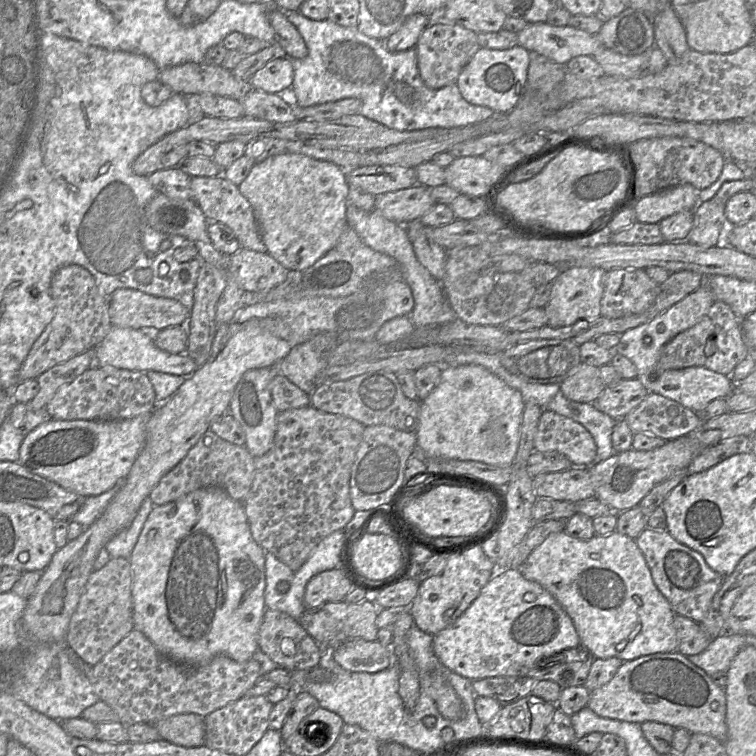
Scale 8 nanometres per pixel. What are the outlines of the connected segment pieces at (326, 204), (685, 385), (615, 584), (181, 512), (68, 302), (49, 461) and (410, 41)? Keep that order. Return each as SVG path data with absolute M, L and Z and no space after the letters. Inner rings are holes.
M298 154L271 156L255 164L238 189L253 209L267 253L289 271L300 271L311 267L335 247L346 229L349 192L346 171L332 163Z
M703 284L693 293L689 294L684 299L671 306L666 312L655 317L652 321L641 324L624 332L620 336L619 343L615 349L607 350L613 350L613 356L617 353L622 354L635 364L637 368L637 379L645 386L649 393L662 395L695 412L699 412L703 410L711 401L718 398L727 398L736 389L735 383L730 376L717 373L705 367L680 367L680 365L677 364L680 361L676 361L674 356L672 356L673 360L671 361L671 353L664 353L664 351L662 351L662 347L679 333L699 323L709 312L709 309L713 303L714 298L710 288L707 286L707 284Z
M616 530L604 536L596 534L589 540L571 537L566 531L551 533L530 553L520 571L527 580L539 583L553 595L571 618L581 645L595 658L616 657L624 662L649 654L677 651L676 614L655 585L636 539Z
M210 486L190 492L178 500L154 506L129 558L132 571L134 629L142 632L167 658L190 667L208 664L214 657L224 655L236 662L250 660L258 649L258 633L266 610L264 592L265 550L254 540L244 503L233 499L222 488Z
M71 264L58 269L52 277L51 293L56 313L33 344L19 371L19 381L37 379L54 365L93 349L109 333L113 326L110 321L110 299L96 284L93 275L84 267Z
M151 413L109 421L52 418L25 436L20 447L19 463L33 473L84 497L100 495L111 489L119 480L124 480L129 474L145 443L146 425L150 417Z
M414 14L406 19L403 25L386 41L386 48L390 52L401 52L415 48L422 32L436 20L425 14Z

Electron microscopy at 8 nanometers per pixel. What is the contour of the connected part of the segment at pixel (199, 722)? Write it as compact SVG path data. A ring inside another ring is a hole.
M195 713L177 714L154 724L162 739L184 747L205 744L204 717Z

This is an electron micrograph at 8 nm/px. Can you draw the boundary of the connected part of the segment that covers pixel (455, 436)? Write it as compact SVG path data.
M480 365L443 366L438 385L420 401L416 431L418 451L425 458L472 460L499 467L510 467L519 447L525 401L521 393Z

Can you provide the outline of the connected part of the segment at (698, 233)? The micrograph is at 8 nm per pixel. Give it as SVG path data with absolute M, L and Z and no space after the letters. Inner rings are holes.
M716 198L699 203L694 210L692 228L683 242L702 247L716 246L720 230L726 219L725 205L726 203L722 203Z

